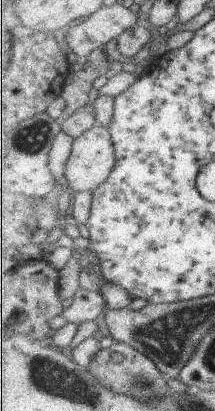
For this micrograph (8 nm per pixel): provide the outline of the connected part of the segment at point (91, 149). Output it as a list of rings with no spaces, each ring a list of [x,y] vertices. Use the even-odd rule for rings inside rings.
[[[97,125],[75,140],[67,162],[69,186],[76,192],[92,192],[103,186],[118,163],[115,139],[111,128]]]

